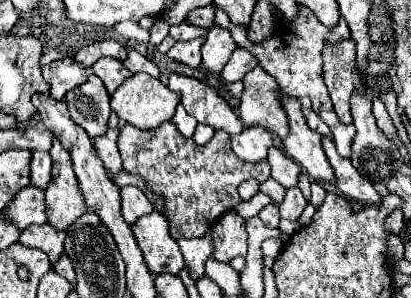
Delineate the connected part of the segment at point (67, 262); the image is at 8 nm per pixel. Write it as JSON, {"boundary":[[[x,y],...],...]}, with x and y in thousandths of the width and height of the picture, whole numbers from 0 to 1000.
{"boundary":[[[151,852],[151,872],[141,872],[141,886],[131,886],[127,906],[141,913],[146,926],[156,926],[161,940],[180,946],[180,893],[175,893],[175,872],[161,852]]]}

